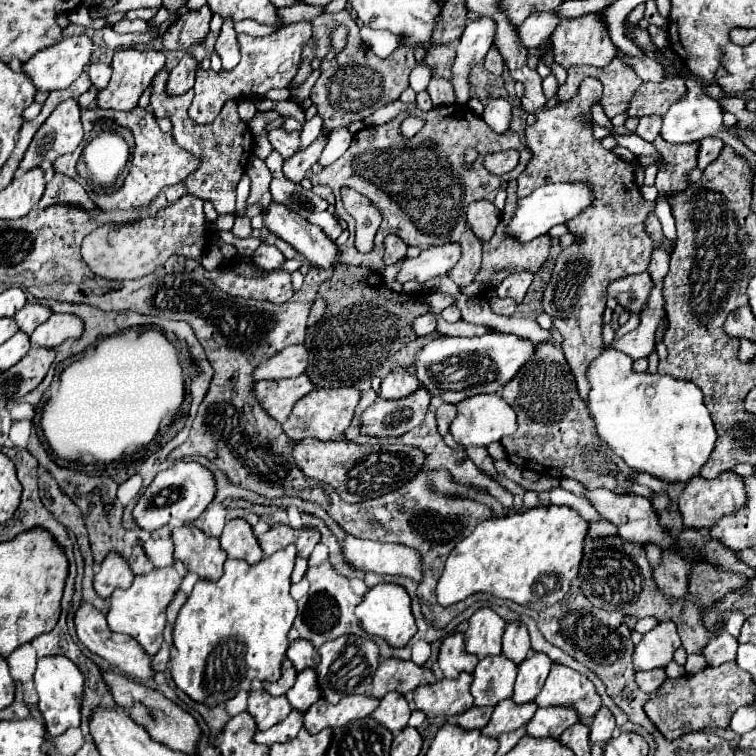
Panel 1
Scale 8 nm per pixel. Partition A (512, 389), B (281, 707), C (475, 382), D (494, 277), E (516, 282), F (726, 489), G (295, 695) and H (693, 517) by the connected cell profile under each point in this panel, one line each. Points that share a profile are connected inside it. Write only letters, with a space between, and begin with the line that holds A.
A
B
C
D
E
F H
G

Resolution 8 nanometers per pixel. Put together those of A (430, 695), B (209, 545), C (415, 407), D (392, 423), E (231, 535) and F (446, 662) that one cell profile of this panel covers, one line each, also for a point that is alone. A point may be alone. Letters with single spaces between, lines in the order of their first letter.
A
B
C D
E
F

